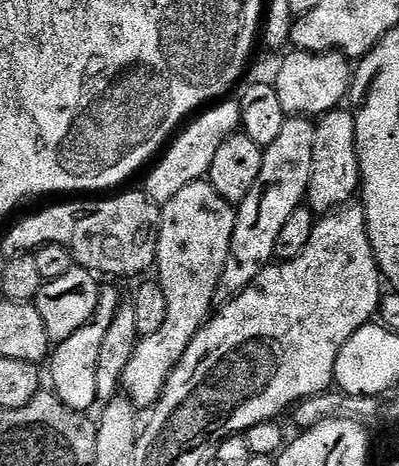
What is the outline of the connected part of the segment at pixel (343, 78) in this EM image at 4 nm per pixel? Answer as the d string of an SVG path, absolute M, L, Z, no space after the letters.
M336 49L326 51L302 51L293 50L293 55L284 55L281 58L281 69L278 77L274 82L276 92L278 93L278 101L282 101L282 109L285 113L292 117L319 117L327 113L327 111L335 111L341 106L340 103L344 99L344 94L348 91L348 82L353 82L354 71L348 63L349 56L341 53Z

